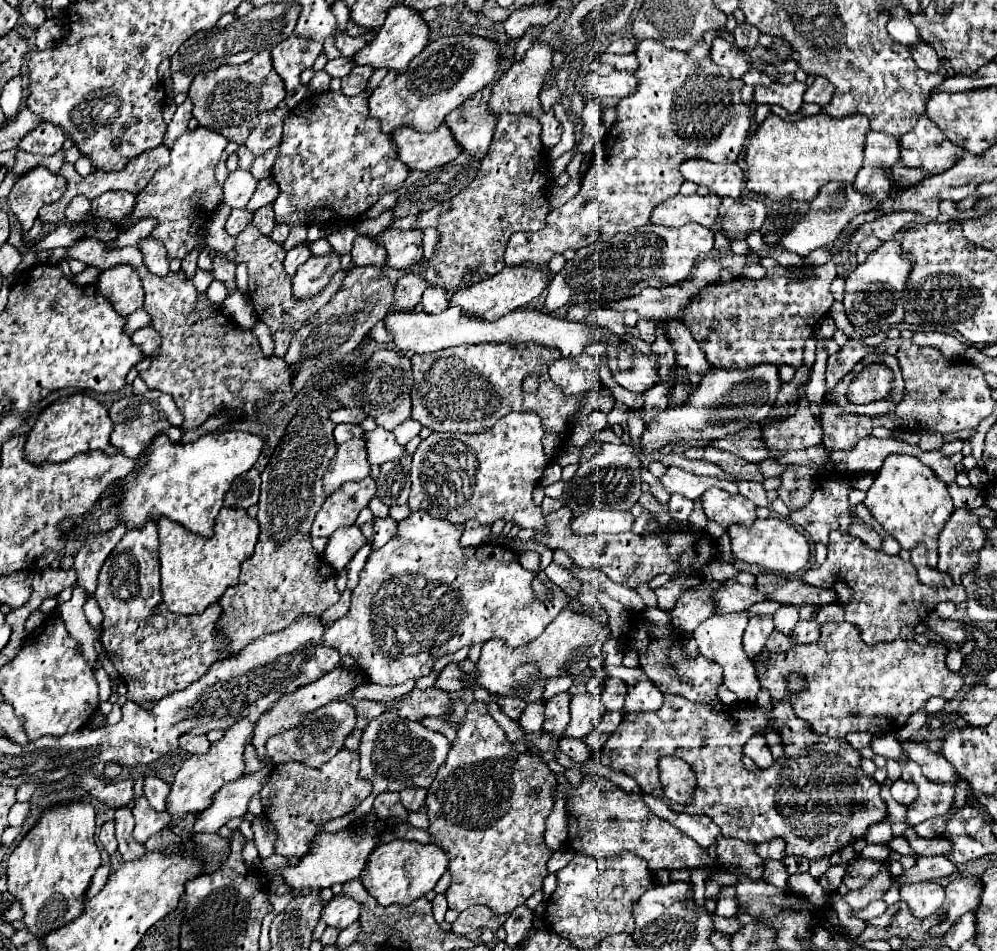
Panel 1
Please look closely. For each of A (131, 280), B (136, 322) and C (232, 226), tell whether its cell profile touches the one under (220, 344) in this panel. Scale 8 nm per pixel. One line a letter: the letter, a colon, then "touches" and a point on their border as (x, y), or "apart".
A: touches (137, 274)
B: touches (149, 314)
C: apart

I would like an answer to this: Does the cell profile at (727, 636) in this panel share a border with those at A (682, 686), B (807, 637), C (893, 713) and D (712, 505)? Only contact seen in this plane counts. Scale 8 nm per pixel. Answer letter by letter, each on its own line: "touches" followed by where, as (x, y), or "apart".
A: touches (716, 663)
B: apart
C: touches (758, 681)
D: apart

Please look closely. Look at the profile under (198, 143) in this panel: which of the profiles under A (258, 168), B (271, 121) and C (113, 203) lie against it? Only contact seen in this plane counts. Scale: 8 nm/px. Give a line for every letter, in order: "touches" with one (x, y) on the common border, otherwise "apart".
A: apart
B: apart
C: touches (129, 212)

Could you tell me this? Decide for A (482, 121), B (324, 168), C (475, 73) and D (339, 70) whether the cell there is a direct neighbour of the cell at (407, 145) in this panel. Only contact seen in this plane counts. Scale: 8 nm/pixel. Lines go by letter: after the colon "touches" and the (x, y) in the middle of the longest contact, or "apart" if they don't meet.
A: touches (452, 136)
B: touches (396, 153)
C: touches (417, 129)
D: apart

